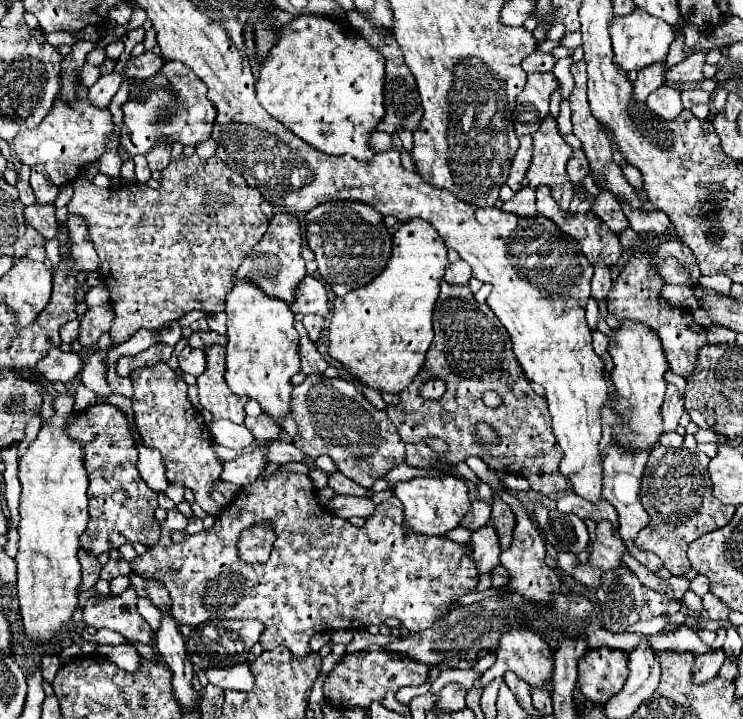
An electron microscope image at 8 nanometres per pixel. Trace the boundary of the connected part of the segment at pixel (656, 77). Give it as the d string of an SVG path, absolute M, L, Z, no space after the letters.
M652 63L644 67L644 71L638 71L638 77L634 81L634 97L638 101L646 101L652 91L664 85L664 75L668 69L668 63Z

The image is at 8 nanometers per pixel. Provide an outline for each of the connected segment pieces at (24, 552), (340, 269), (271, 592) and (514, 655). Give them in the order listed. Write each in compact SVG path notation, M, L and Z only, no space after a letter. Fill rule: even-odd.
M58 393L52 399L54 415L50 419L42 421L40 433L36 441L32 441L26 449L26 453L20 457L18 465L18 479L22 483L20 493L20 549L16 555L18 565L18 603L20 603L20 615L24 629L28 637L34 643L48 643L54 641L58 629L70 623L74 609L78 605L78 587L80 587L80 563L78 563L78 537L84 533L88 523L88 501L86 501L86 489L88 489L88 477L84 469L84 451L76 439L68 435L70 421L74 419L74 395L72 393Z
M324 203L306 213L306 241L308 247L316 255L318 273L330 285L334 295L346 295L354 289L368 285L374 277L378 277L390 261L392 255L392 235L386 231L382 217L374 207L366 207L364 203Z
M270 473L256 479L252 485L242 487L232 503L216 517L210 531L188 535L182 543L172 543L170 533L182 531L186 527L186 517L178 509L170 509L166 521L160 525L160 541L130 563L132 573L166 585L178 625L196 627L212 619L258 619L266 625L266 635L260 639L262 649L284 645L296 657L306 657L310 653L310 639L314 633L366 629L370 625L382 625L386 617L396 617L410 633L420 633L450 611L462 595L476 589L478 571L466 557L464 547L442 537L418 535L404 527L402 503L398 497L392 495L388 501L376 505L374 513L366 517L362 527L356 527L326 509L322 511L318 505L316 489L308 475ZM294 483L302 483L300 493L296 493ZM258 521L270 521L274 525L276 543L266 563L248 565L236 555L236 539L244 527Z
M514 625L506 633L500 635L500 643L498 643L498 649L496 649L496 663L486 673L482 673L482 685L486 687L494 677L504 675L506 671L514 671L528 685L538 687L538 689L544 685L544 681L550 681L552 671L554 671L552 653L550 653L548 645L544 643L544 639L540 637L540 633L536 633L532 627Z

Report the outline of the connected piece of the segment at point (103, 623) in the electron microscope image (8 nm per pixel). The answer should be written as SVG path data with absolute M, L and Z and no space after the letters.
M126 589L122 595L92 595L84 607L84 621L96 629L106 627L122 633L126 639L142 641L146 645L154 643L154 633L150 625L142 619L136 609L134 589Z

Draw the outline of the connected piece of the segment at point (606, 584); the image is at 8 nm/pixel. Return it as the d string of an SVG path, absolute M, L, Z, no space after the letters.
M618 567L614 571L606 571L602 575L602 585L596 589L596 599L600 607L600 619L602 623L612 631L620 633L626 625L632 625L636 621L646 621L652 617L658 617L662 613L678 613L682 603L664 597L662 593L656 593L640 583L640 579L628 569L628 567Z

